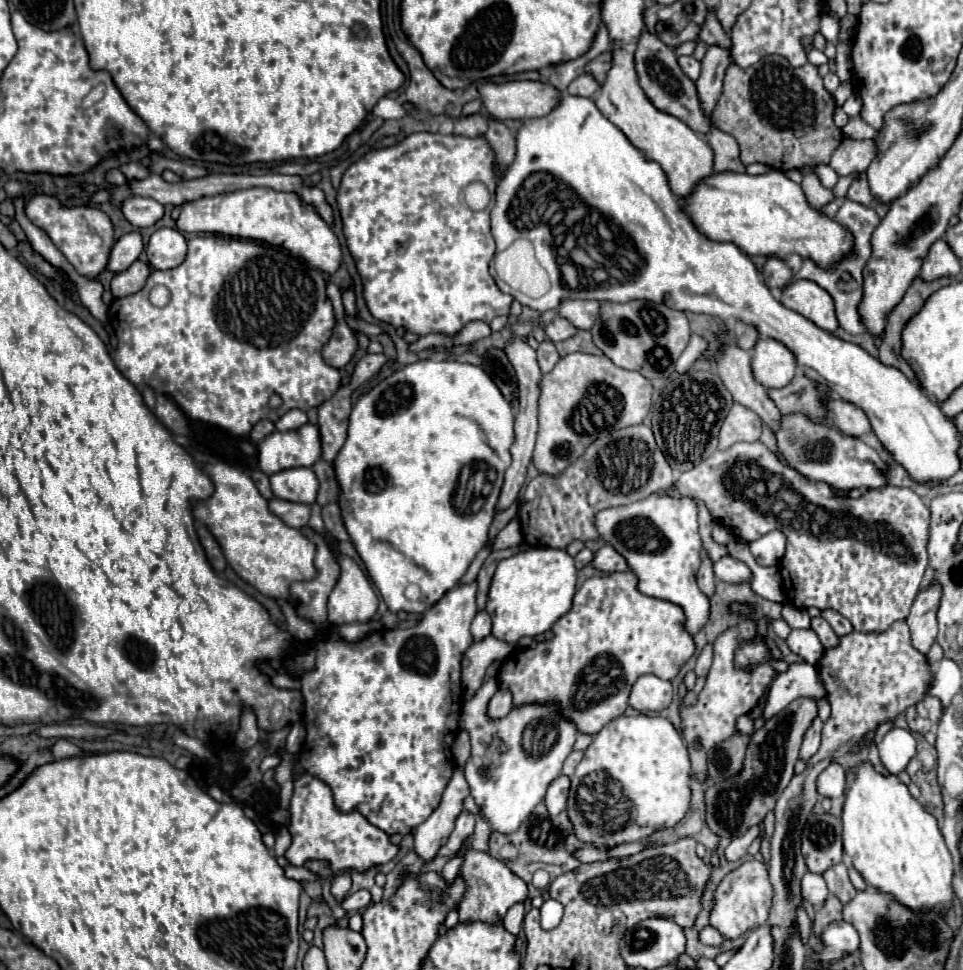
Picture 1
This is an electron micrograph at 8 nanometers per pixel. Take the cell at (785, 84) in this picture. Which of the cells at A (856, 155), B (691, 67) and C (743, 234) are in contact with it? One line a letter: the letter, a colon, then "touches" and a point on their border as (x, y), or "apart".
A: touches (835, 149)
B: apart
C: touches (779, 169)

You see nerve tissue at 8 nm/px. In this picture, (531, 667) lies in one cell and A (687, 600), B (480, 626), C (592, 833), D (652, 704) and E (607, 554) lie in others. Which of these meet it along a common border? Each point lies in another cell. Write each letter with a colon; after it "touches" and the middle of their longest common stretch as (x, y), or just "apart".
A: touches (663, 599)
B: apart
C: touches (607, 723)
D: touches (643, 675)
E: touches (616, 571)

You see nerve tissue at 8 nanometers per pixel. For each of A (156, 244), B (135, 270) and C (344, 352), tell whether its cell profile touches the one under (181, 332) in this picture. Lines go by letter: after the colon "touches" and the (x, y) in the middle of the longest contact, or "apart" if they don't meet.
A: touches (176, 265)
B: touches (136, 291)
C: touches (327, 342)

